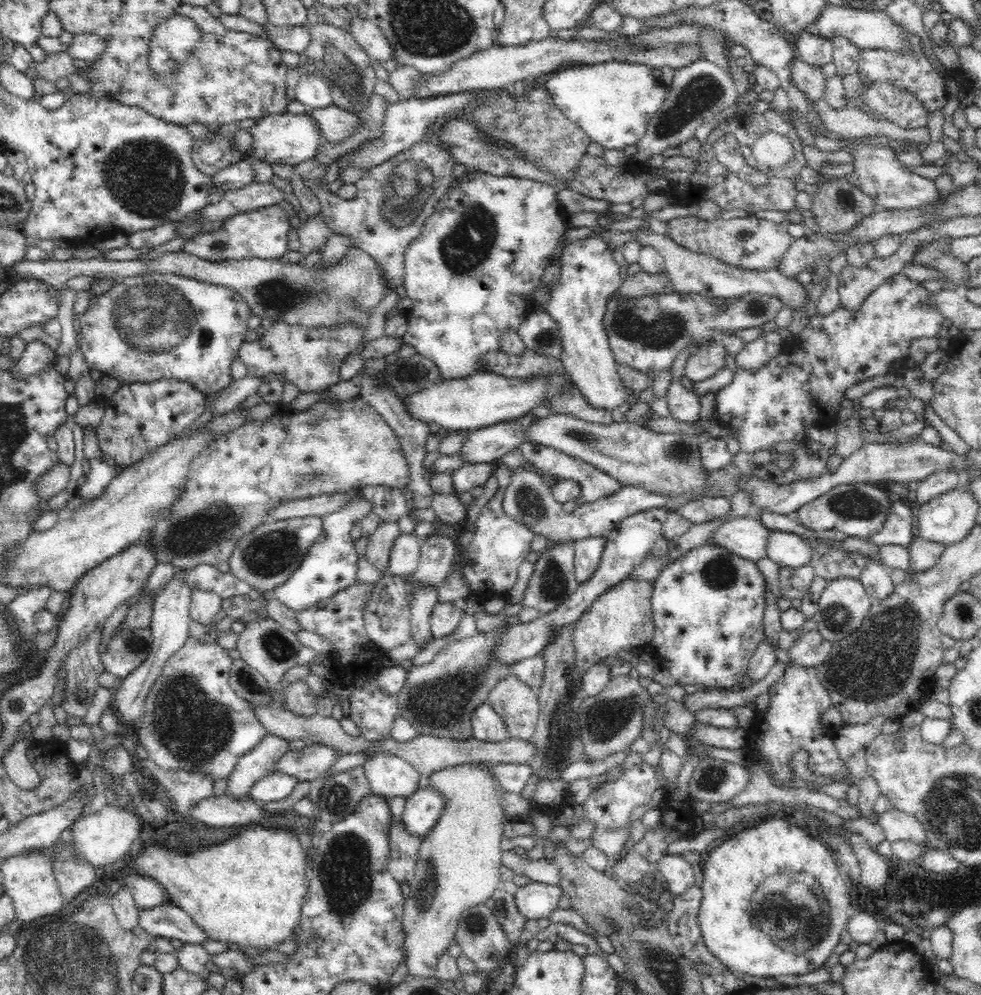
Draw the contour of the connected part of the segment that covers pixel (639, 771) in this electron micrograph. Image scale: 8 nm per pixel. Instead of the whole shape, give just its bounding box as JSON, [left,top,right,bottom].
[582,763,660,862]

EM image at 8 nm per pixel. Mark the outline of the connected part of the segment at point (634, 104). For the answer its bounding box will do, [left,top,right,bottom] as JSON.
[546,61,666,150]

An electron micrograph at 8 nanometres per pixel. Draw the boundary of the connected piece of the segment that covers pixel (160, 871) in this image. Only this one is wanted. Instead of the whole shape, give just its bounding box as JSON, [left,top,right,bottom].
[131,824,309,951]

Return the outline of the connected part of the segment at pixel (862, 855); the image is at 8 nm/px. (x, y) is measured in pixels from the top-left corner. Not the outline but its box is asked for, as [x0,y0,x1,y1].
[850,834,888,888]

